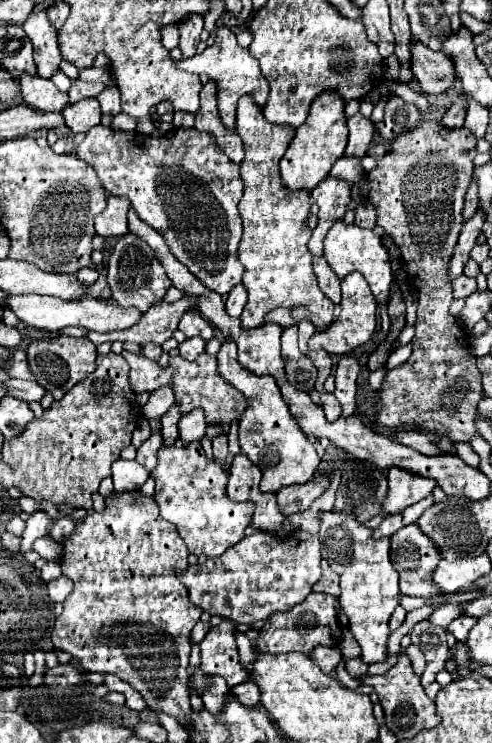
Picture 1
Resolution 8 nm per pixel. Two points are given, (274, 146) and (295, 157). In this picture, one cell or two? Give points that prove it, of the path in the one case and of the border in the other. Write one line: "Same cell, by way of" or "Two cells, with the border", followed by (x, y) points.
Two cells, with the border (295, 129), (292, 141), (279, 163), (280, 176), (286, 190), (290, 192), (307, 190), (310, 193)

